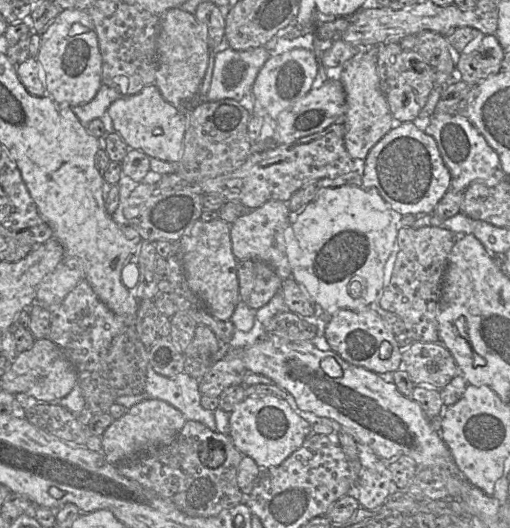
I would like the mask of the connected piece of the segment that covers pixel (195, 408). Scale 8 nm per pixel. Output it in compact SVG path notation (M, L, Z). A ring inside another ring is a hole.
M152 366L147 367L147 379L143 393L147 399L159 399L167 402L177 410L179 410L187 420L200 422L213 431L217 431L217 426L214 414L211 411L204 409L201 405L202 394L199 390L199 385L195 378L185 372L179 373L174 377L165 377L154 371Z

